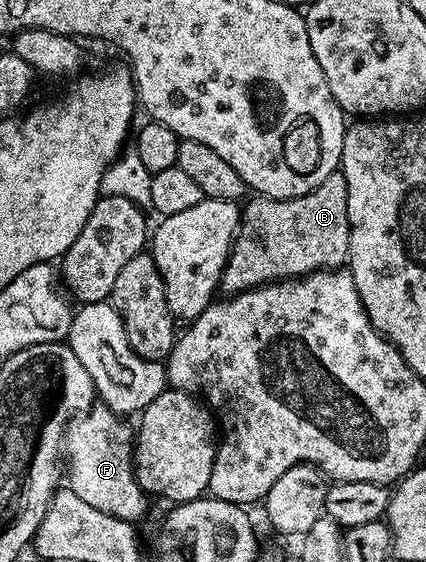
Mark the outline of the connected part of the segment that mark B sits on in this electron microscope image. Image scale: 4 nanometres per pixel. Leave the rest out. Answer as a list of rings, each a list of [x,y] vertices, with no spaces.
[[[339,169],[302,197],[276,200],[250,196],[241,211],[241,226],[221,276],[220,292],[246,293],[278,279],[292,279],[319,269],[336,269],[346,264],[349,247],[347,179]]]

